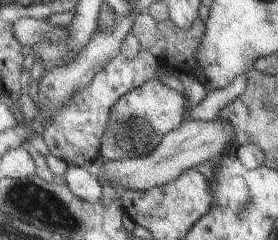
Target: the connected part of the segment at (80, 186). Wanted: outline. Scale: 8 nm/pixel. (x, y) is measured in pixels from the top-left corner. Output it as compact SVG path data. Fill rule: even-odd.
M68 165L66 172L60 179L66 185L65 187L84 201L97 203L102 198L102 185L99 183L99 179L84 166Z

